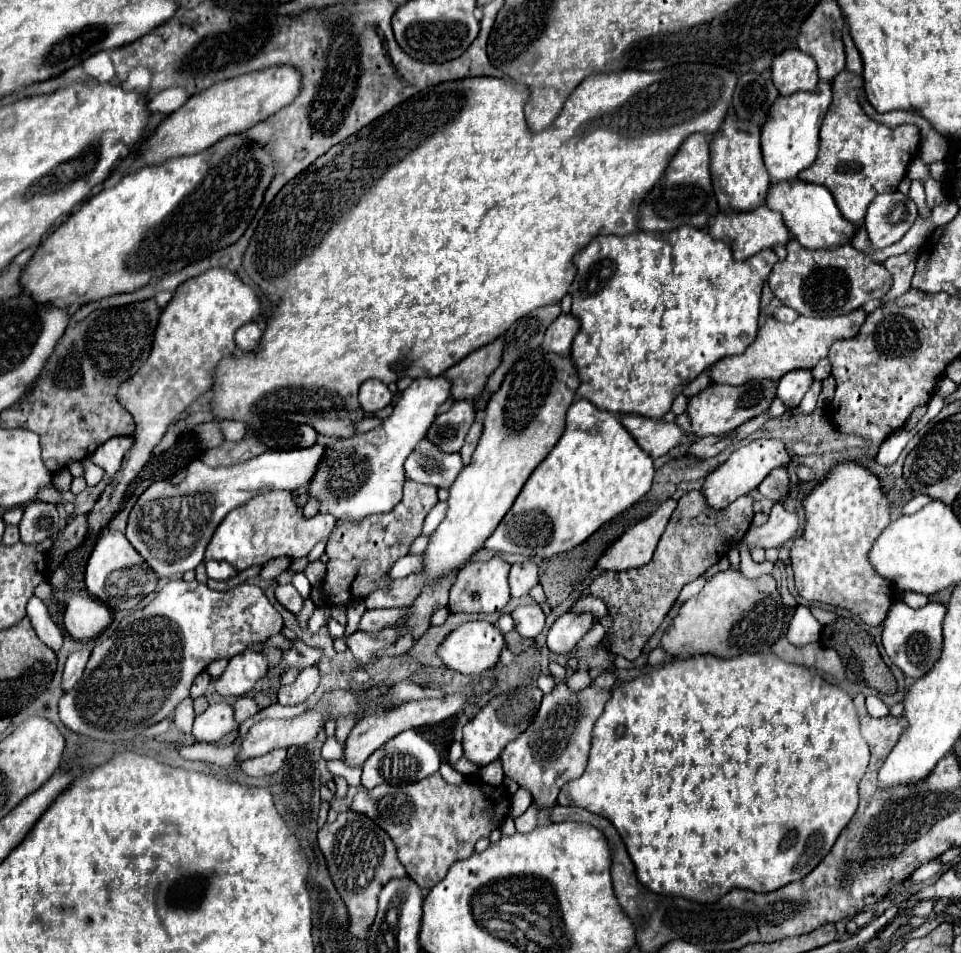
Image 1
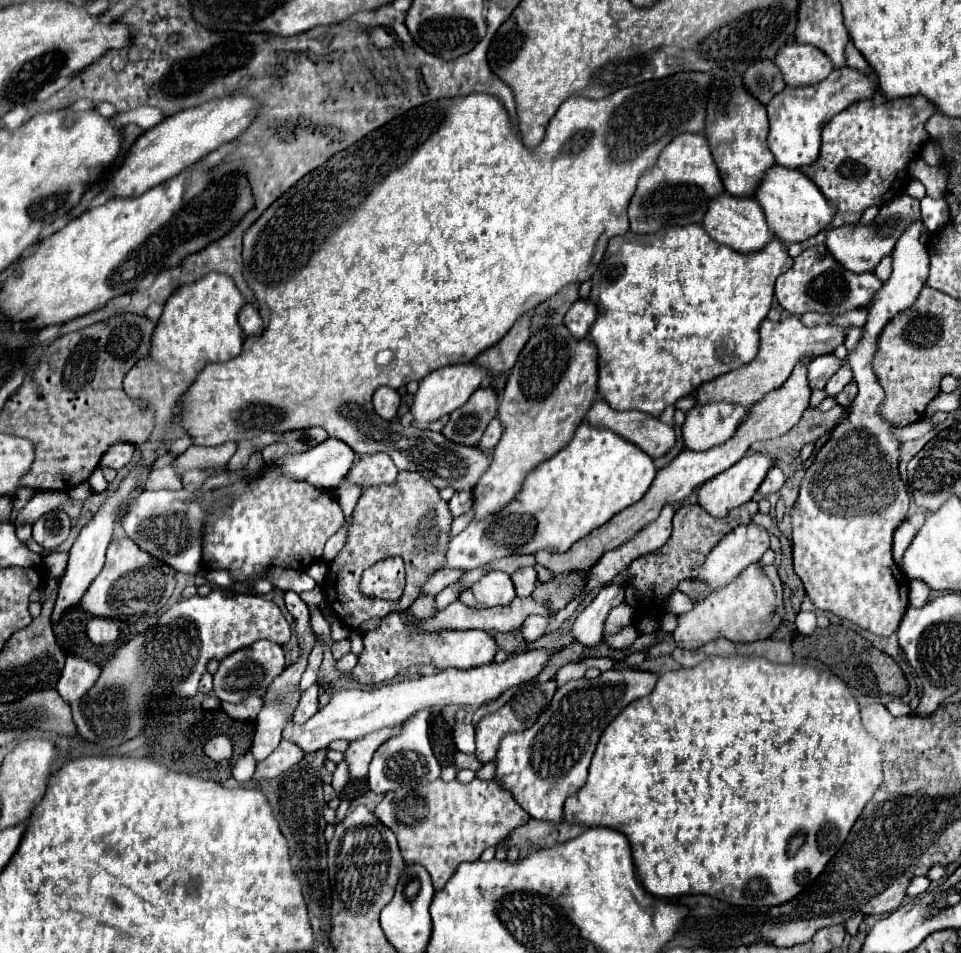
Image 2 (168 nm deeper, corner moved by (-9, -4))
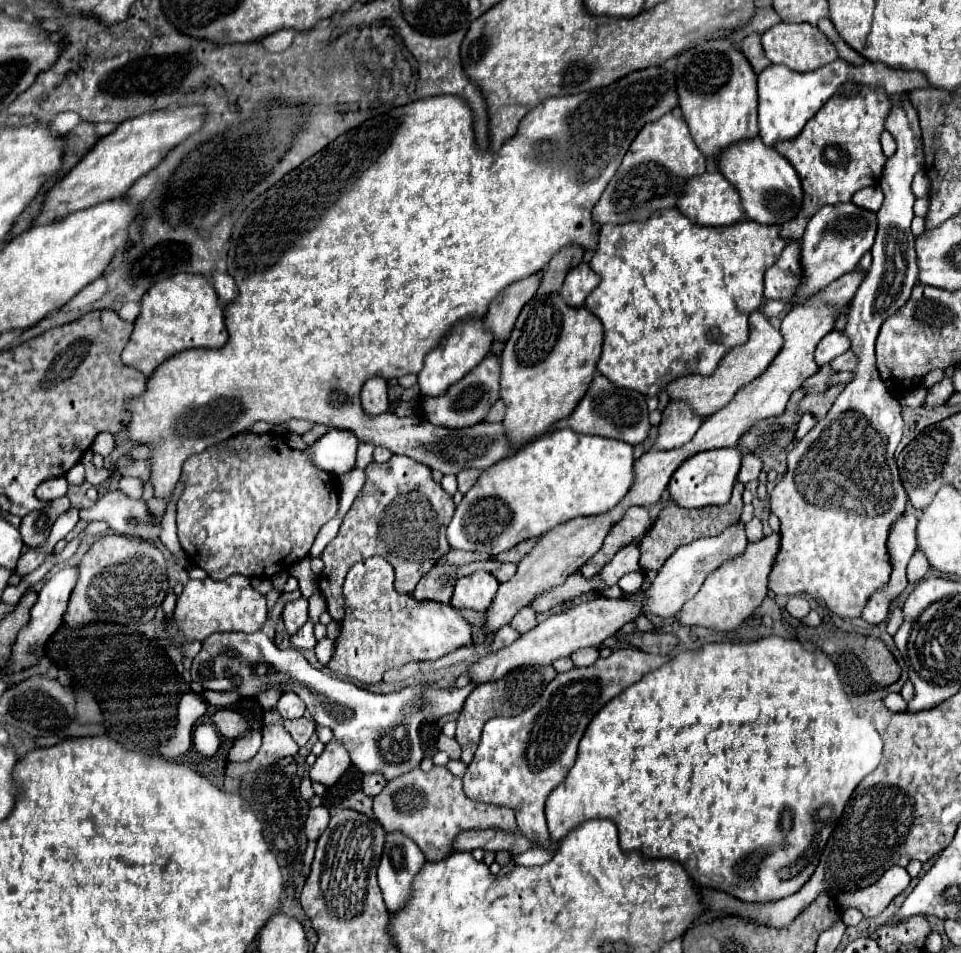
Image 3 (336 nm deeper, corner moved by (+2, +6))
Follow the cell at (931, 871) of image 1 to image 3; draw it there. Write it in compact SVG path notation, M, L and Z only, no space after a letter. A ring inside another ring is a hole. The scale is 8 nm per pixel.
M892 867L872 887L866 887L864 891L842 895L840 897L842 909L854 907L854 909L862 911L864 917L874 917L874 915L882 913L886 909L886 905L908 887L908 883L910 883L908 871L904 867Z

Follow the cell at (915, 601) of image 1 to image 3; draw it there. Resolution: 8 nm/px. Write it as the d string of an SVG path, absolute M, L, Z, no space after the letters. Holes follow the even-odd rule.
M914 553L912 555L912 559L910 559L910 563L908 563L908 581L910 583L918 583L920 579L924 579L924 575L928 573L928 561L926 561L926 557L922 555L922 553Z

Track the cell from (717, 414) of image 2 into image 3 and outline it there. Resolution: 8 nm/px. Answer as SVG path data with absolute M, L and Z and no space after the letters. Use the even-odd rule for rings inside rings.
M670 401L668 407L662 411L662 423L660 433L654 443L654 449L676 449L688 443L700 425L704 423L704 417L696 415L690 407L690 403L684 401Z

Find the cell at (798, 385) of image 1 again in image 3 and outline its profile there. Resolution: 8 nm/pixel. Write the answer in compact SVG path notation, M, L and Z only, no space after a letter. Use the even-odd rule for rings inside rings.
M832 331L818 343L818 347L814 351L814 359L816 359L818 367L822 367L822 365L830 363L834 357L838 357L840 353L848 351L848 349L850 349L848 339L840 331Z

